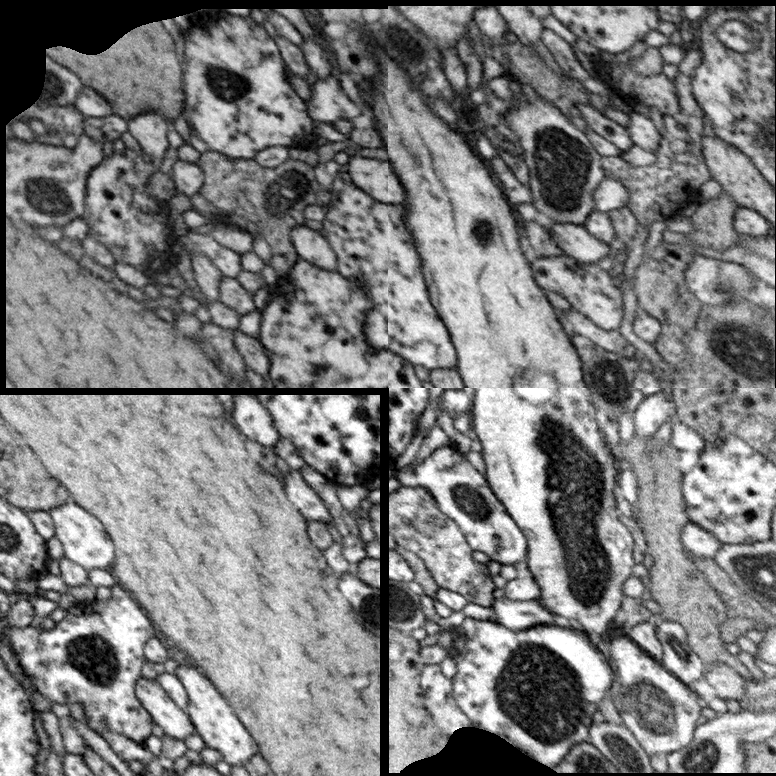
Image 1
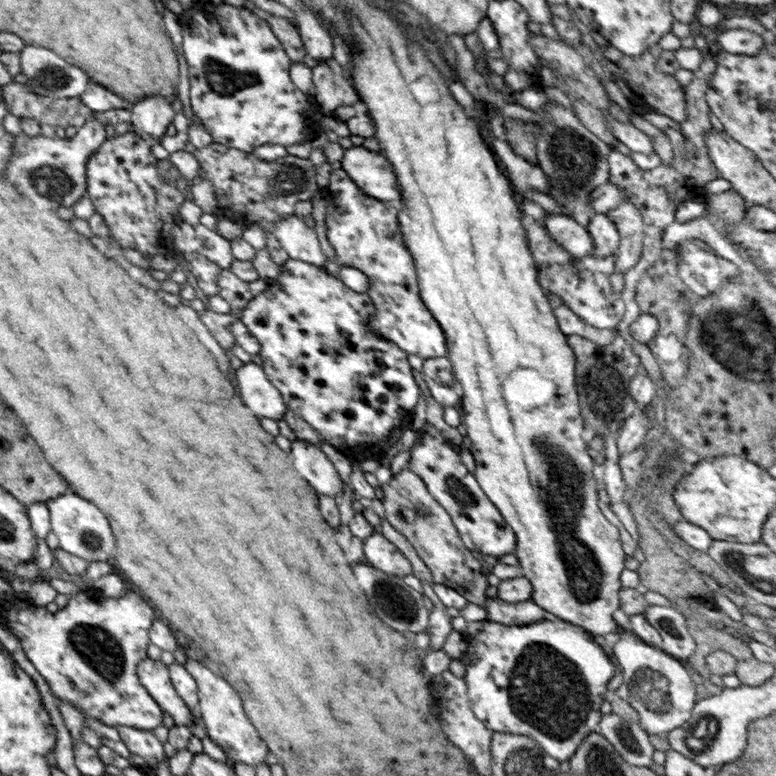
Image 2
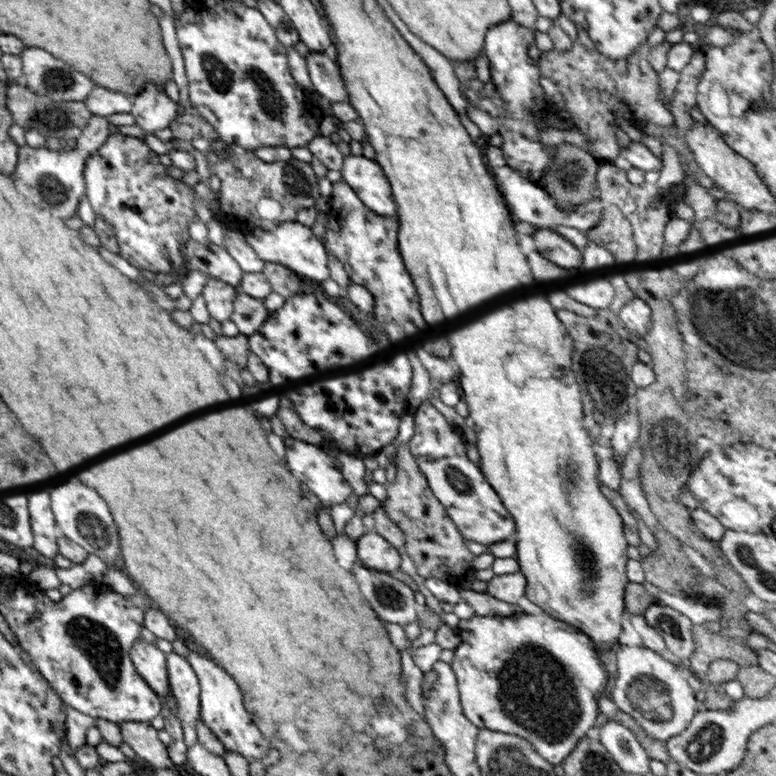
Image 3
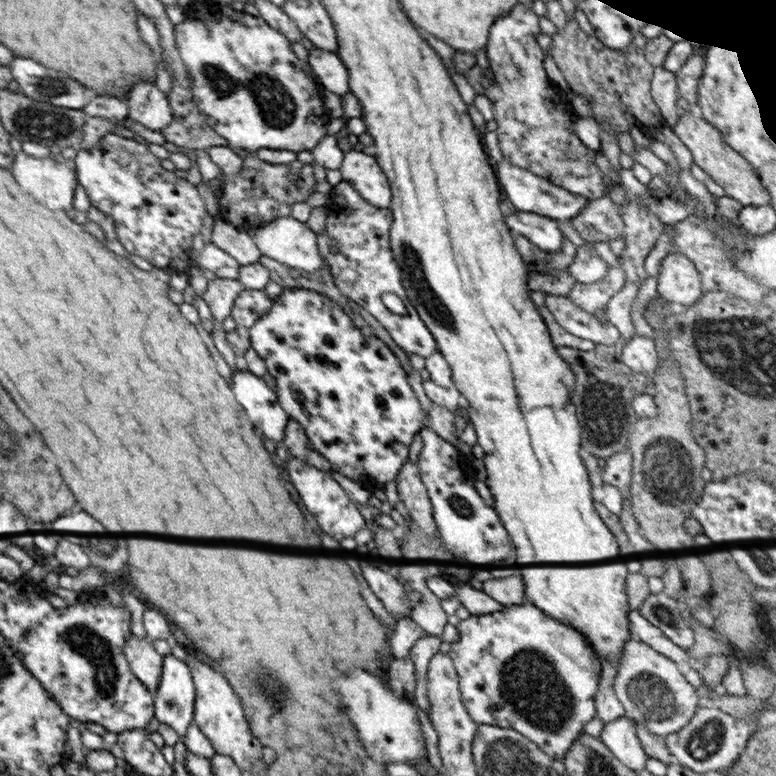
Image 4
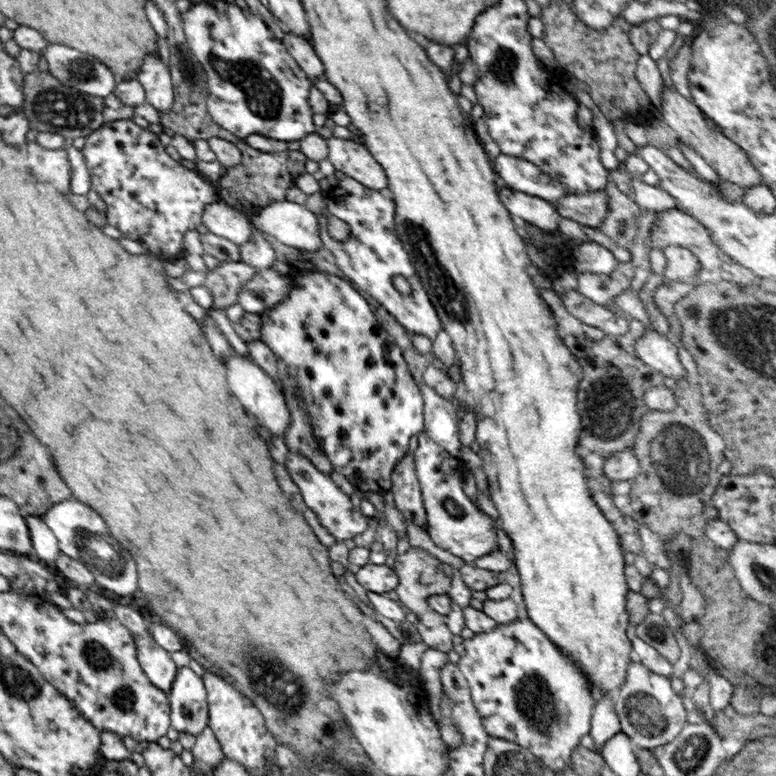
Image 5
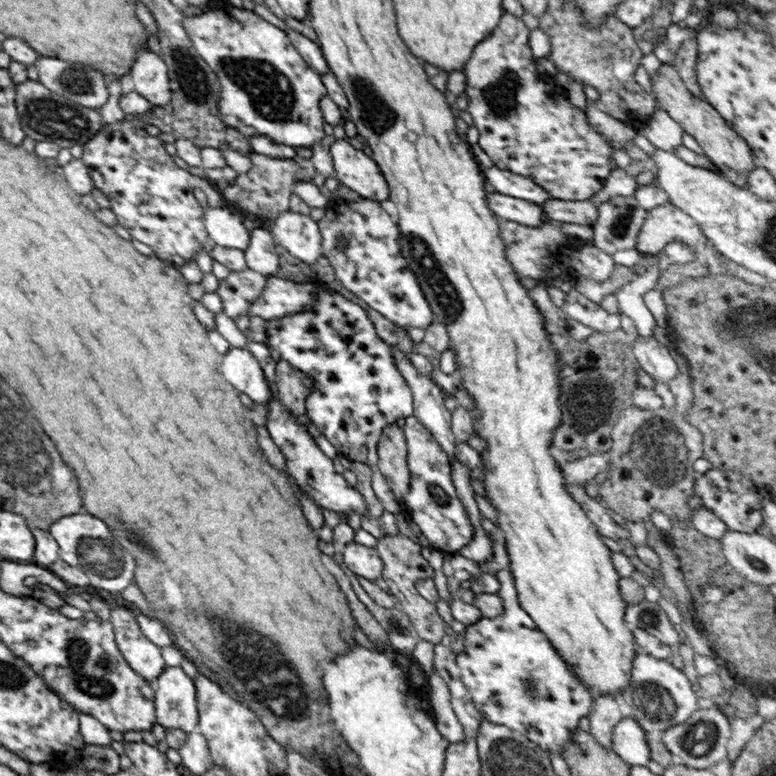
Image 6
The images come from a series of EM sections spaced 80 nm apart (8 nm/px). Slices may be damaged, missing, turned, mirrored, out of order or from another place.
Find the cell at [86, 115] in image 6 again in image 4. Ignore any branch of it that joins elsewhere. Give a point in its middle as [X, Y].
[26, 120]

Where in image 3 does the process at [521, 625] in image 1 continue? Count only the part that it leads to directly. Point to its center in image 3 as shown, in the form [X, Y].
[486, 607]

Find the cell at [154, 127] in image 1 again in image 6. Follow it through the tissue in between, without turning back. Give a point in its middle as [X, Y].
[150, 73]

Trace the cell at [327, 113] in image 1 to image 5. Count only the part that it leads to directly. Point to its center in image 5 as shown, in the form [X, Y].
[303, 52]

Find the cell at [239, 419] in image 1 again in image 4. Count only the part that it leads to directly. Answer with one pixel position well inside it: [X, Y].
[260, 401]

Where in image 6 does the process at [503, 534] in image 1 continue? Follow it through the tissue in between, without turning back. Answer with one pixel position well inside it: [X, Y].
[433, 505]

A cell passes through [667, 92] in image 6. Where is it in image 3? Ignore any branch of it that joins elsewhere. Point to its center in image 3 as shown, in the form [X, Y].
[736, 175]

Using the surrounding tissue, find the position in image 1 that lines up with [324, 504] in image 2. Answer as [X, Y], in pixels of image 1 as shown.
[314, 533]

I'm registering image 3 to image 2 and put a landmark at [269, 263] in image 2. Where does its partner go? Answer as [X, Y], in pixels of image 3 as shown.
[275, 279]

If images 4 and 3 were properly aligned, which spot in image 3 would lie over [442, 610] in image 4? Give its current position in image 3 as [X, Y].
[442, 613]

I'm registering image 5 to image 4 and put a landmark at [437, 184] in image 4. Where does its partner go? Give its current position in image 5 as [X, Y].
[434, 169]

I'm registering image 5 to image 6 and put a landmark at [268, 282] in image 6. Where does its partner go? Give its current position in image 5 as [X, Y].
[264, 270]

